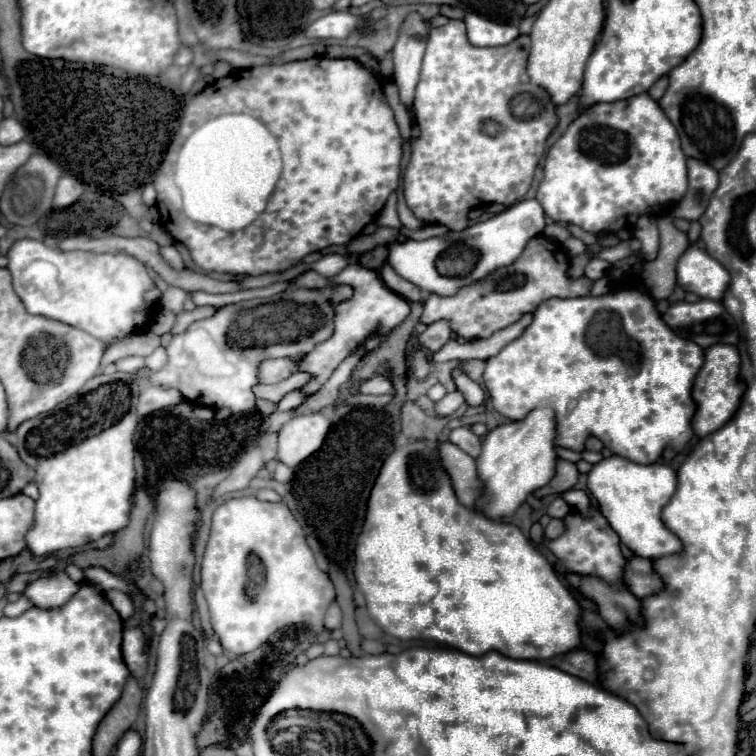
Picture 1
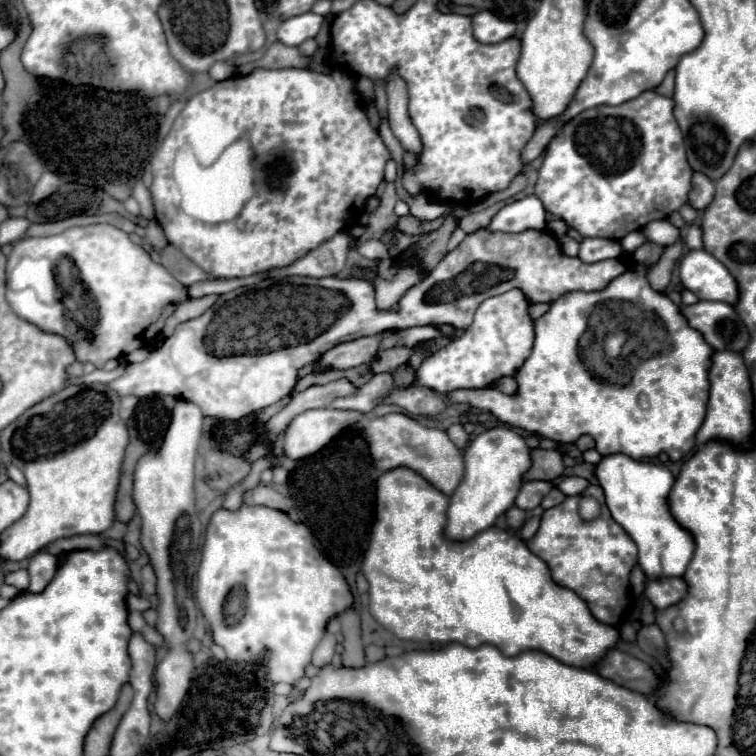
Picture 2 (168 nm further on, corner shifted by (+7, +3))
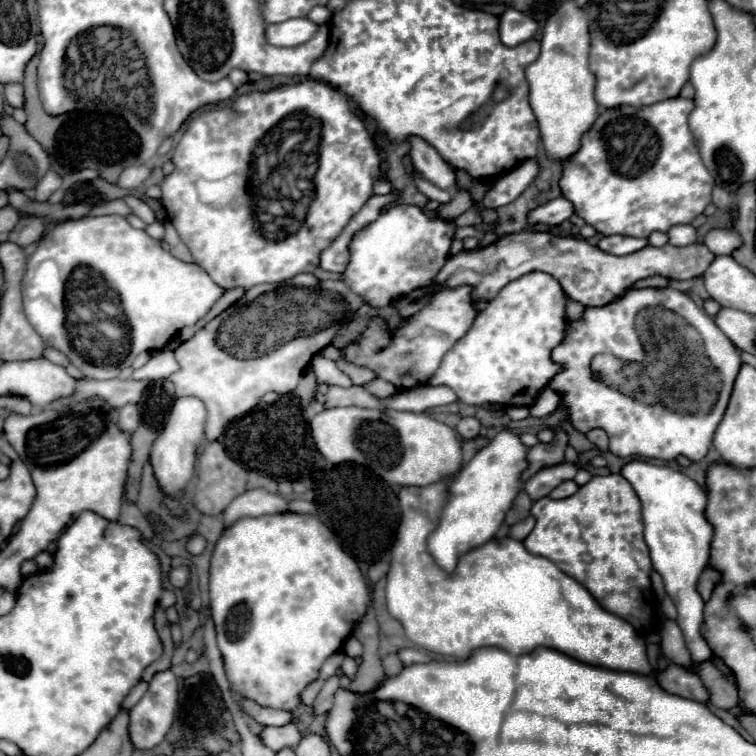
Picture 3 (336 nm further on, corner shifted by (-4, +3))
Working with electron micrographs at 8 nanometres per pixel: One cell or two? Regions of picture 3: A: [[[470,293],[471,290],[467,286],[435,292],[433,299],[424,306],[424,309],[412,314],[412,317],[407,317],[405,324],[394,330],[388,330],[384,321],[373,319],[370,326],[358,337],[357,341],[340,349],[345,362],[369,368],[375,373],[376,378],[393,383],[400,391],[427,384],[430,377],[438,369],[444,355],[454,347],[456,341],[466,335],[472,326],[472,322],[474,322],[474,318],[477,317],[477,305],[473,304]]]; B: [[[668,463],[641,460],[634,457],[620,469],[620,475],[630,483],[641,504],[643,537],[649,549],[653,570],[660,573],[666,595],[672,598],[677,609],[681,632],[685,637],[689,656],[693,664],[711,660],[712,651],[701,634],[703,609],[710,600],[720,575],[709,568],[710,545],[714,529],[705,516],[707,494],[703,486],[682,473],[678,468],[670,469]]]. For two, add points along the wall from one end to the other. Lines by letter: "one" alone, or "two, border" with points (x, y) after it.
A: one
B: two, border (708, 567), (700, 574), (696, 583), (697, 593), (704, 602)

